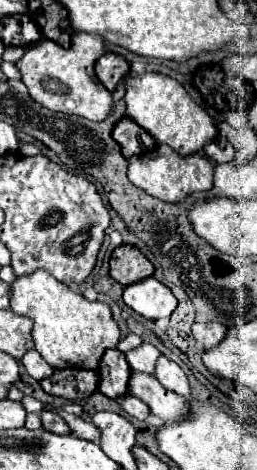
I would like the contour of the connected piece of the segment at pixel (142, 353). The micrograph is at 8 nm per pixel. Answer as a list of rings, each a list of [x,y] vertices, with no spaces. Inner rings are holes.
[[[142,344],[140,348],[126,352],[126,360],[134,372],[152,374],[152,376],[154,376],[154,366],[158,358],[160,358],[160,350],[154,348],[152,344]]]

